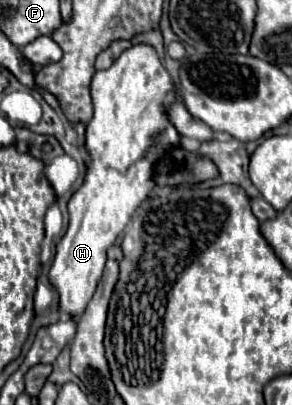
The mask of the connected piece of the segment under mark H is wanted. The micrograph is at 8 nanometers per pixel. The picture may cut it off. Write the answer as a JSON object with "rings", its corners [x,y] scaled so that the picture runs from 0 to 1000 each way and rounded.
{"rings":[[[473,106],[432,121],[370,170],[329,175],[315,195],[315,259],[322,289],[295,314],[295,368],[308,378],[308,412],[281,462],[233,496],[233,565],[192,610],[192,635],[171,664],[171,699],[199,714],[205,758],[267,788],[308,743],[336,689],[363,654],[363,615],[432,565],[473,506],[527,467],[527,412],[589,363],[623,363],[603,314],[575,294],[575,274],[603,249],[589,185],[548,156],[534,121],[507,106]]]}

